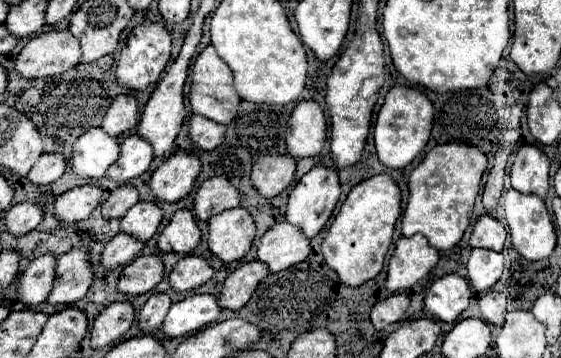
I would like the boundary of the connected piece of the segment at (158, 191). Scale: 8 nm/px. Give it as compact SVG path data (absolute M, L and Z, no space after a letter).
M177 150L161 162L151 176L151 192L157 200L177 202L185 198L201 172L201 160L187 150Z

